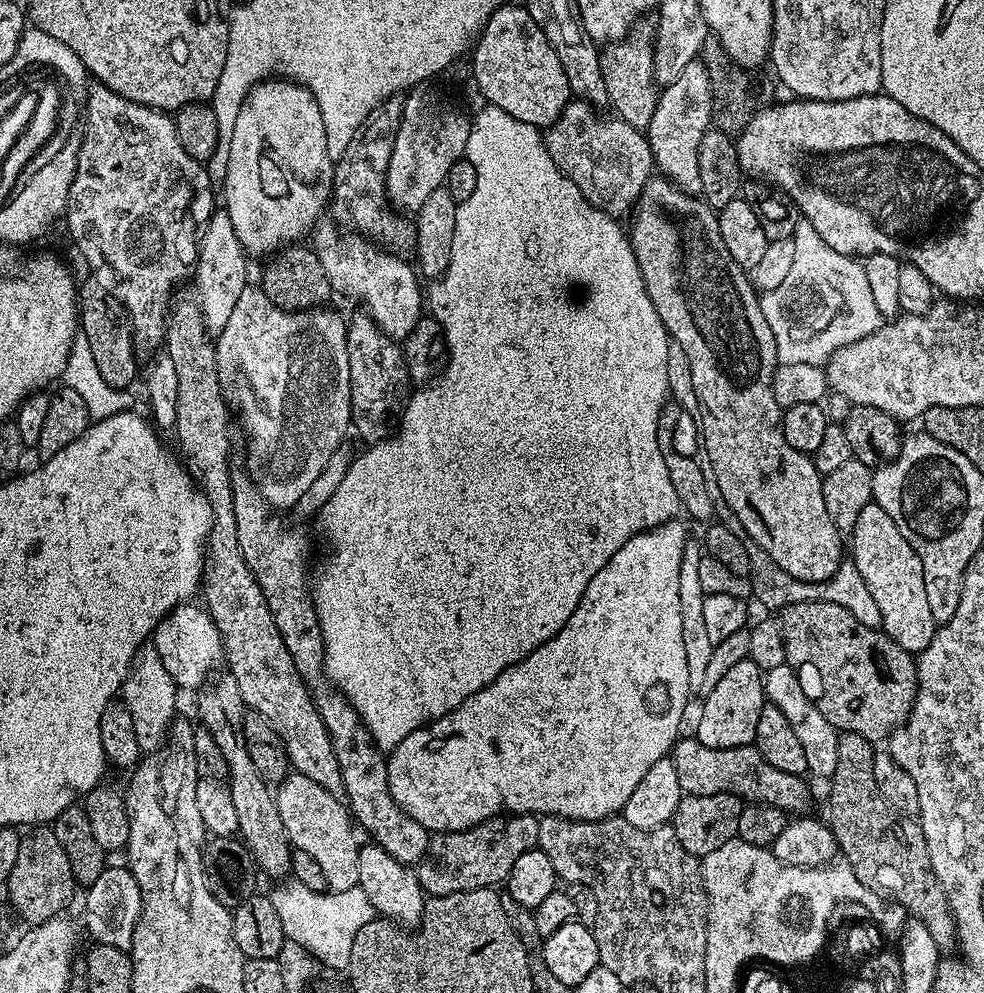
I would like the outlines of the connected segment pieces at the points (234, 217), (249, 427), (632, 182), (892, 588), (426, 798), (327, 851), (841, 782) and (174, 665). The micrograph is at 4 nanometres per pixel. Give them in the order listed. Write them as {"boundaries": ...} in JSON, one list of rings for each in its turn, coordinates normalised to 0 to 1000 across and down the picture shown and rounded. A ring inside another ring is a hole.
{"boundaries":[[[[277,79],[266,81],[259,85],[250,95],[246,107],[242,111],[242,119],[238,123],[238,131],[231,138],[232,141],[232,166],[228,169],[228,205],[227,208],[234,216],[234,225],[238,227],[238,236],[242,236],[242,244],[253,259],[271,259],[273,256],[284,255],[285,251],[294,244],[305,244],[314,237],[317,231],[325,225],[335,205],[337,195],[337,170],[339,163],[331,151],[331,127],[327,123],[327,111],[323,111],[323,103],[313,89],[305,85],[298,85],[296,81]]],[[[253,288],[248,291],[247,296],[242,300],[241,306],[238,307],[238,312],[234,316],[234,324],[230,324],[230,332],[226,332],[224,338],[218,339],[217,345],[220,347],[220,369],[222,371],[222,389],[224,390],[224,396],[228,402],[228,406],[232,408],[233,412],[244,422],[244,427],[248,430],[248,435],[252,438],[252,468],[250,468],[250,474],[252,480],[260,486],[260,491],[266,497],[266,502],[270,502],[270,506],[276,509],[277,513],[289,514],[285,512],[297,512],[300,513],[304,509],[307,497],[311,497],[311,493],[315,493],[315,488],[319,486],[319,481],[323,481],[323,477],[327,477],[327,473],[331,469],[331,465],[335,465],[335,461],[348,448],[351,446],[350,438],[356,435],[356,428],[358,425],[358,386],[356,385],[356,361],[354,360],[354,353],[352,352],[352,340],[354,335],[352,333],[351,319],[346,319],[343,315],[336,314],[336,309],[326,308],[324,310],[310,310],[307,314],[293,314],[289,310],[278,308],[278,304],[274,304],[274,300],[270,300],[270,296],[264,293],[263,289]]],[[[582,99],[577,102],[575,111],[571,111],[569,118],[563,122],[552,134],[553,146],[559,155],[559,159],[567,167],[567,171],[608,211],[612,211],[623,220],[637,219],[645,210],[646,201],[652,195],[657,183],[665,176],[665,162],[661,143],[658,136],[651,130],[640,127],[636,122],[627,119],[625,116],[613,117],[613,112],[607,111],[598,102]]],[[[889,506],[881,508],[876,518],[872,518],[872,526],[868,526],[864,540],[864,567],[872,570],[872,578],[876,578],[876,586],[880,586],[880,591],[884,593],[892,618],[896,618],[893,631],[905,645],[913,647],[917,655],[928,659],[941,655],[953,629],[949,618],[945,618],[941,582],[937,582],[937,566],[929,550],[917,542],[917,534],[913,534],[909,522],[904,522],[904,518],[900,518],[900,514]]],[[[690,523],[679,524],[659,536],[641,540],[632,554],[628,554],[628,558],[624,558],[624,562],[620,562],[620,566],[616,566],[616,570],[612,570],[612,574],[608,574],[604,582],[600,582],[583,618],[579,618],[575,630],[571,630],[571,634],[567,634],[563,642],[547,651],[534,665],[518,671],[505,685],[474,703],[461,715],[413,739],[413,743],[404,747],[404,751],[393,762],[393,767],[396,800],[400,808],[404,808],[407,815],[417,820],[421,828],[425,828],[439,840],[468,838],[509,820],[615,826],[618,822],[633,819],[636,808],[640,808],[640,800],[644,800],[644,795],[661,776],[661,771],[676,764],[687,750],[692,740],[691,728],[695,725],[695,712],[698,711],[701,700],[701,679],[697,675],[697,654],[693,648],[693,614],[689,614],[689,574],[693,570],[693,558],[695,551],[701,547],[701,540],[691,527]]],[[[294,776],[293,780],[279,791],[278,801],[283,824],[287,824],[294,851],[300,857],[315,860],[315,864],[323,868],[336,897],[346,898],[363,893],[366,854],[364,849],[362,850],[361,840],[358,839],[360,827],[353,813],[327,792],[323,792],[323,788],[298,776]]],[[[853,738],[852,771],[848,771],[848,779],[843,783],[846,790],[841,794],[841,822],[839,829],[846,835],[853,861],[866,873],[866,878],[884,897],[889,898],[895,907],[908,906],[916,910],[924,919],[924,923],[935,926],[945,937],[949,949],[957,957],[973,950],[972,926],[967,923],[967,914],[963,910],[961,900],[957,896],[957,888],[949,880],[949,872],[945,872],[945,856],[941,856],[941,844],[937,840],[934,829],[927,824],[913,824],[907,813],[892,800],[892,788],[888,788],[888,763],[891,754],[887,746],[876,743],[876,739]]],[[[188,606],[182,608],[173,619],[168,620],[159,629],[159,635],[152,641],[165,663],[165,671],[173,675],[173,683],[177,683],[180,694],[202,694],[211,684],[213,678],[221,672],[220,664],[226,661],[224,639],[210,615],[202,607]]]]}

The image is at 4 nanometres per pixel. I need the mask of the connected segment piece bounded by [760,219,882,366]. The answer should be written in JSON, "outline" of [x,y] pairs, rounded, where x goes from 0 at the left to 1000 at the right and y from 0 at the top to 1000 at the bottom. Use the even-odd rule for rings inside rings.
{"outline":[[[814,221],[809,227],[803,276],[799,276],[799,281],[787,288],[787,292],[775,295],[772,304],[774,316],[787,336],[790,364],[836,369],[856,348],[883,338],[894,329],[896,319],[892,308],[882,306],[882,302],[870,302],[870,298],[878,298],[878,294],[884,294],[884,288],[880,285],[877,265],[852,256],[852,252],[843,252],[831,232],[827,232],[821,222]]]}

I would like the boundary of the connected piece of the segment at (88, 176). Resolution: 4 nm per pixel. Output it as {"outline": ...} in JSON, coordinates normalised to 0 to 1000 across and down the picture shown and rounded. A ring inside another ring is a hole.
{"outline":[[[95,84],[88,90],[87,104],[83,109],[83,136],[81,139],[81,154],[79,155],[79,167],[75,175],[75,183],[71,187],[69,196],[69,207],[67,210],[67,223],[69,222],[69,234],[73,237],[73,242],[77,245],[79,253],[85,257],[85,262],[89,265],[92,281],[99,282],[124,308],[130,317],[130,323],[134,326],[134,343],[138,349],[139,355],[159,356],[164,353],[167,345],[167,328],[173,313],[173,307],[176,305],[177,297],[175,293],[186,284],[187,281],[196,277],[199,268],[199,255],[201,253],[201,230],[195,227],[195,222],[191,219],[191,212],[195,209],[195,200],[199,197],[202,189],[207,189],[211,185],[211,177],[207,174],[208,166],[199,161],[181,143],[179,134],[179,122],[172,114],[165,113],[161,109],[149,109],[140,103],[132,103],[120,95],[116,95],[106,85]]]}

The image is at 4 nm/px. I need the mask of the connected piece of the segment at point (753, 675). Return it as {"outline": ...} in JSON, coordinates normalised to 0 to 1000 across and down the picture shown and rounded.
{"outline":[[[762,664],[749,667],[734,679],[730,691],[718,694],[711,722],[707,725],[705,743],[718,753],[745,753],[758,751],[768,744],[770,722],[778,708],[776,699],[776,677]]]}

